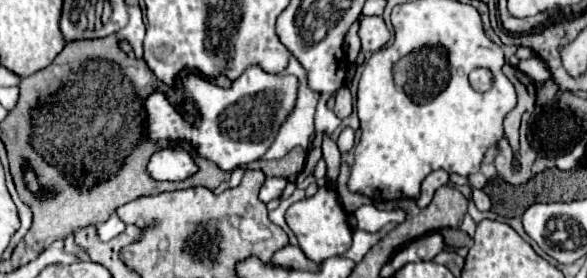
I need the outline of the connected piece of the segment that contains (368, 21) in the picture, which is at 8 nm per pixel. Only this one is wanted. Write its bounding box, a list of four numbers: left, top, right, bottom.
[359,16,389,52]

